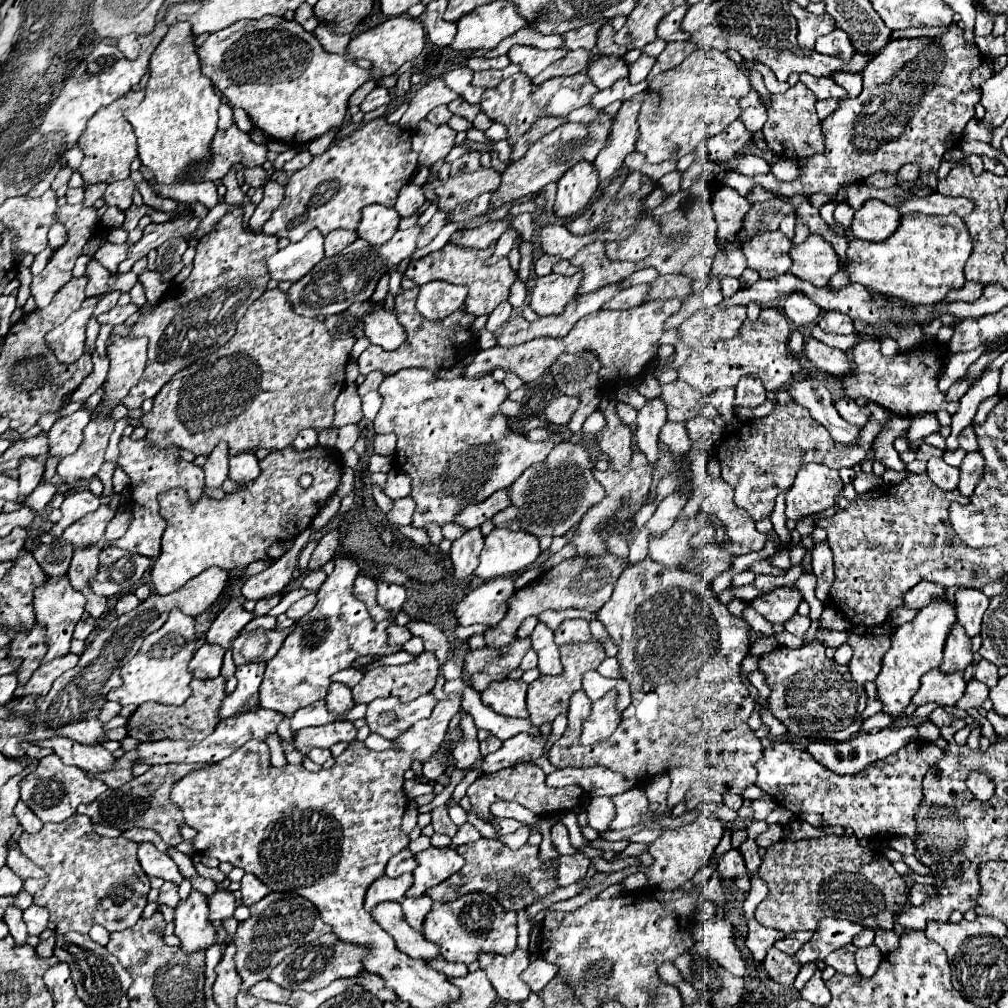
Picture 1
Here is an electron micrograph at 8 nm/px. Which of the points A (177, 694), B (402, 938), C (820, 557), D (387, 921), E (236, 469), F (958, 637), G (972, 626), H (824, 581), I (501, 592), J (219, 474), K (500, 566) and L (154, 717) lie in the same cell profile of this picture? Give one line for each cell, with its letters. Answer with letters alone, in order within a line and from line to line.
A
B D
C H
E
F
G
I
J
K
L

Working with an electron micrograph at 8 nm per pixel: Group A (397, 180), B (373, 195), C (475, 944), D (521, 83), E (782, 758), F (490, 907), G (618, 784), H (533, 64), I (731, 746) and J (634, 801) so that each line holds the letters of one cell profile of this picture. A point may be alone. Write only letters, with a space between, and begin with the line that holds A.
A B
C F
D
E
G
H
I
J

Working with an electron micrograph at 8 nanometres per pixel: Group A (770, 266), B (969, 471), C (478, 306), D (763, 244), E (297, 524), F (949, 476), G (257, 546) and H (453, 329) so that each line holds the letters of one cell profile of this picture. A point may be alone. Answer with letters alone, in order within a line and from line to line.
A D
B
C
E G
F
H

